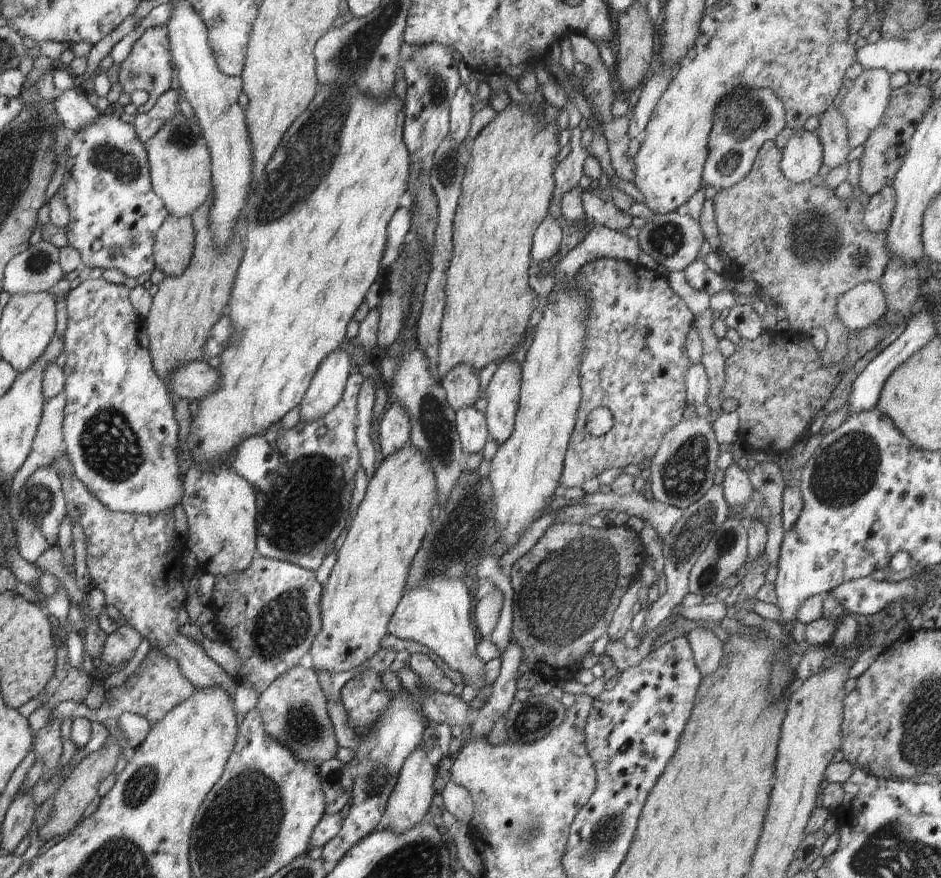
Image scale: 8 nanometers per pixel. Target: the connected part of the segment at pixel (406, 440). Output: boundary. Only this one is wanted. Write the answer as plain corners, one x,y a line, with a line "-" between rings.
390,400
386,413
380,420
378,436
381,444
381,457
394,454
402,447
410,445
411,422
406,408
398,401

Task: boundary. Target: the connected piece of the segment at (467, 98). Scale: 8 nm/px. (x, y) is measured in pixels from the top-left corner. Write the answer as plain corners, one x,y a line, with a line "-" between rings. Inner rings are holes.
465,80
464,84
460,85
460,88
456,91
449,112
449,134
457,143
467,144
466,140
474,113
472,97
466,89

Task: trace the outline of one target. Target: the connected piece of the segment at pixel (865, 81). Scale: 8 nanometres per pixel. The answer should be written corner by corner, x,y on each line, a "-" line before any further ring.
863,69
861,75
851,80
845,88
844,100
838,107
845,118
850,148
862,146
870,133
878,126
893,89
890,87
890,73
884,69

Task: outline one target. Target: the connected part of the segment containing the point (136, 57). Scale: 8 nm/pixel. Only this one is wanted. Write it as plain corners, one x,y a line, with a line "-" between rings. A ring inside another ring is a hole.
166,25
147,28
133,44
128,58
119,64
118,82
122,85
123,92
129,95
137,90
148,93
147,102
137,108
137,113
148,112
156,104
158,98
172,86
172,72
174,72
175,62
167,34
-
133,74
135,74
134,78
132,78

